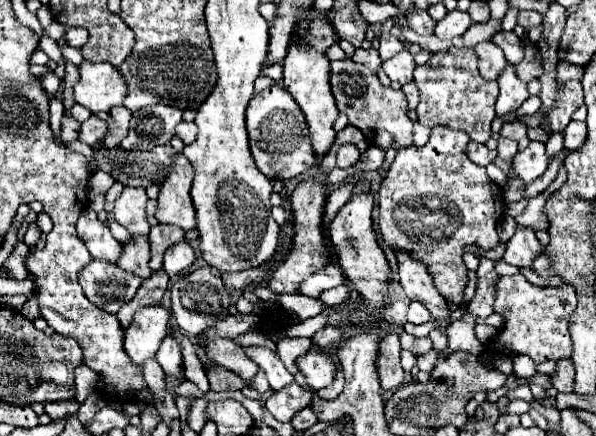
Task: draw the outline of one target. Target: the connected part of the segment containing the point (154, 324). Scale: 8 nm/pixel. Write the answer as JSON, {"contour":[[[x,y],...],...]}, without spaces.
{"contour":[[[156,304],[140,308],[130,326],[124,330],[124,350],[136,366],[142,366],[146,358],[154,358],[160,342],[168,334],[170,312]]]}

